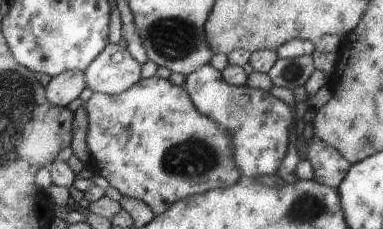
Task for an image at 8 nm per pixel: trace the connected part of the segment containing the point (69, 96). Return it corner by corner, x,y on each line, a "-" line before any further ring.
63,71
53,76
46,86
47,101
50,101
51,105
65,107
79,97
85,87
86,79
83,71

